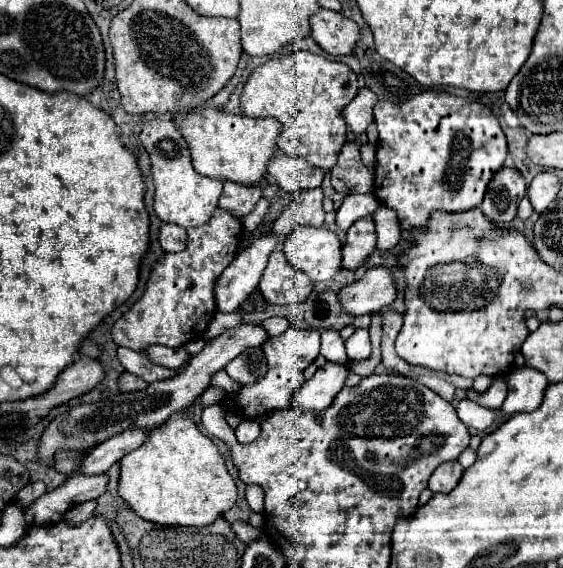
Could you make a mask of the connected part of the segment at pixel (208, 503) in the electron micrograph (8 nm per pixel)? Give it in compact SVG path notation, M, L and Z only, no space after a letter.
M190 409L182 411L180 415L172 415L162 427L152 431L150 439L142 447L124 455L120 463L120 495L128 501L134 513L158 525L204 527L208 523L214 523L228 509L232 509L238 499L238 489L232 475L226 469L224 457L220 455L216 443L196 427Z

